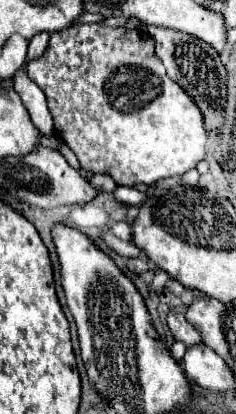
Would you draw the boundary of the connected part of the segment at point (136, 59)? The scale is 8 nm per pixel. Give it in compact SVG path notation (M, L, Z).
M76 24L76 26L70 26L70 28L64 28L60 32L54 32L50 36L50 46L46 50L46 54L34 62L28 62L26 64L26 70L28 70L28 78L32 82L36 82L40 86L40 90L46 94L46 100L48 100L48 108L50 108L50 114L54 118L54 132L56 136L70 148L74 150L74 154L78 156L80 164L82 164L82 170L86 174L108 174L114 178L114 182L118 186L136 186L136 184L154 184L156 180L162 180L162 178L170 178L170 176L180 176L188 170L192 170L202 158L204 158L204 152L206 152L206 128L202 124L202 116L198 112L198 106L190 100L190 96L186 96L186 92L182 92L182 88L178 88L178 84L174 84L168 76L166 76L166 70L162 68L162 62L154 56L154 40L150 40L150 34L148 32L142 32L142 30L132 30L132 32L126 32L124 28L108 28L104 24Z

